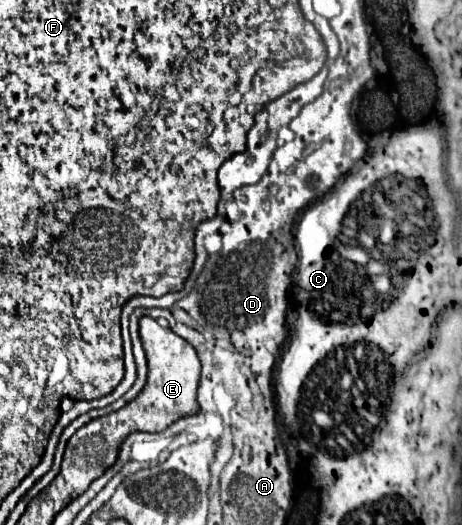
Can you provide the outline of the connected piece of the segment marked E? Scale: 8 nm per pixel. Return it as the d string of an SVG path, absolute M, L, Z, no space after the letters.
M147 315L139 319L139 335L147 357L147 383L131 403L127 403L115 413L91 419L87 425L77 429L67 441L61 471L51 481L57 483L57 493L65 497L65 505L73 501L73 497L79 497L91 485L91 481L101 477L115 463L119 445L129 433L163 431L173 421L199 413L195 395L199 387L201 365L195 349L185 339L175 335L169 327L161 327L155 319Z

